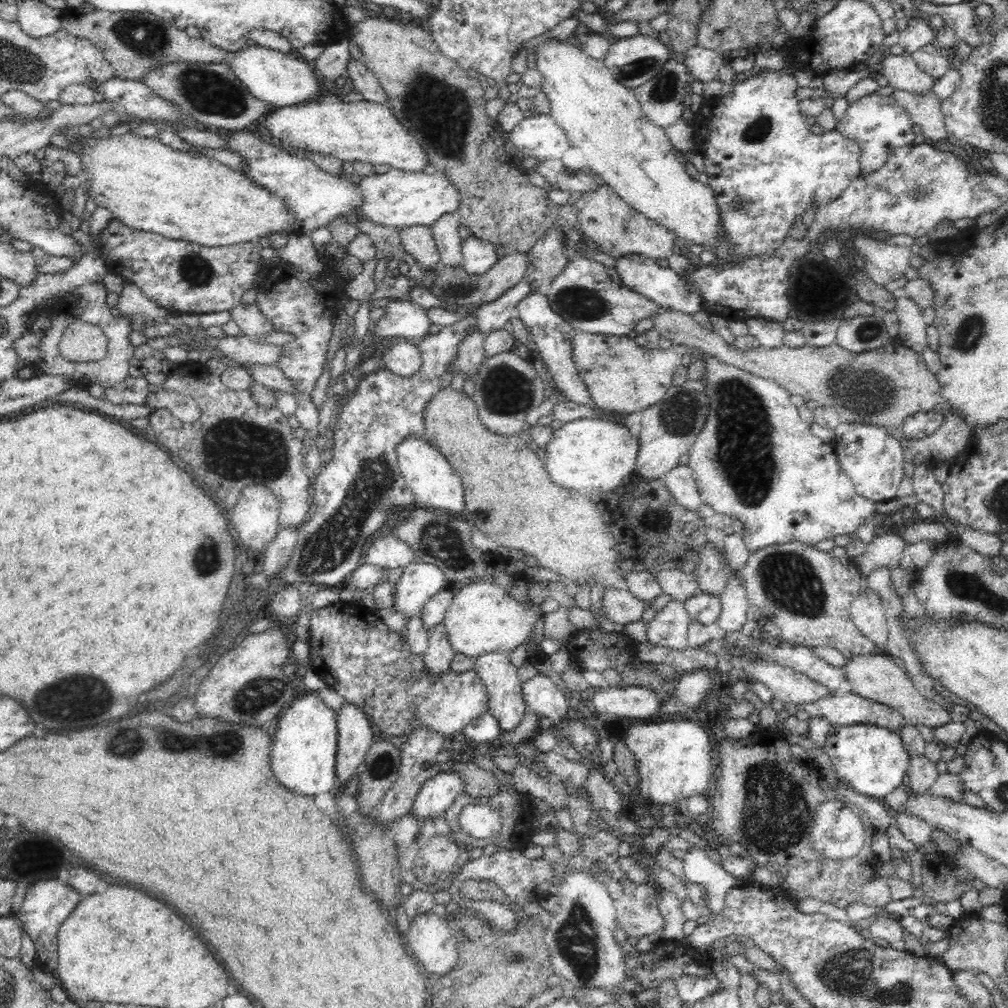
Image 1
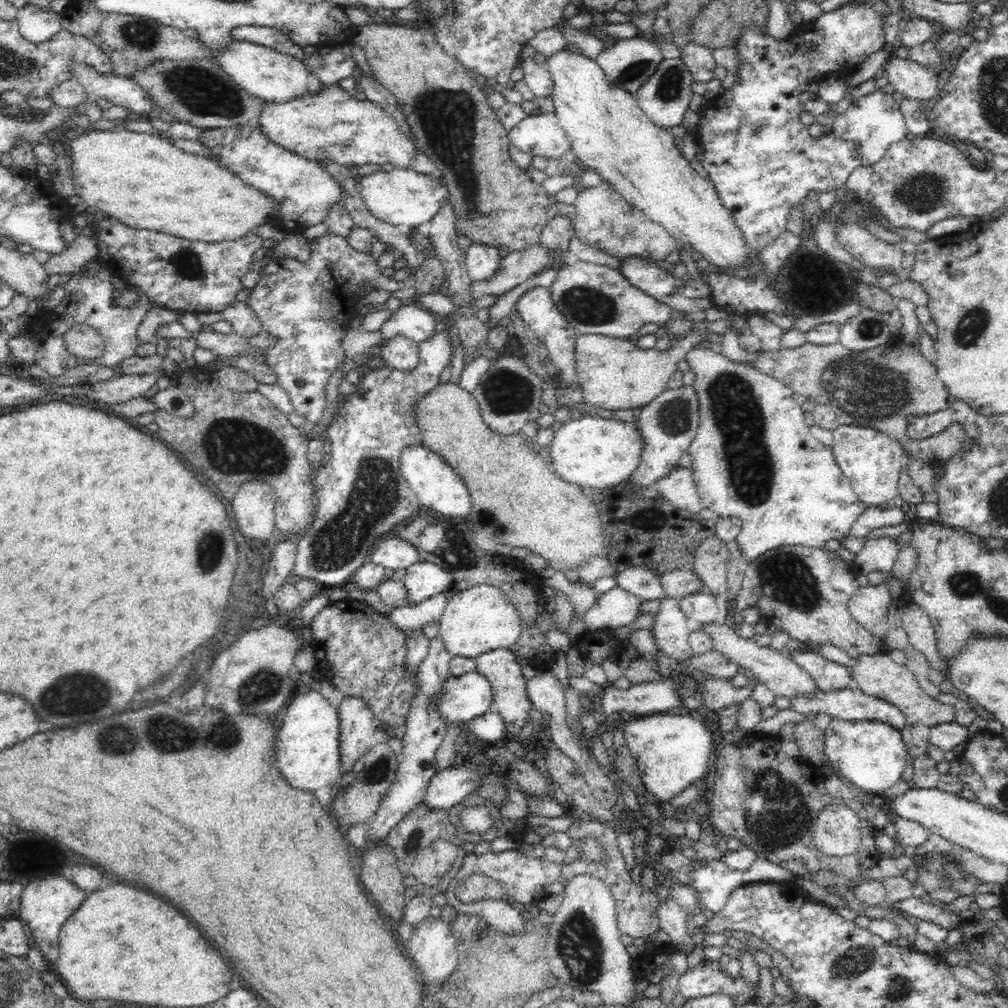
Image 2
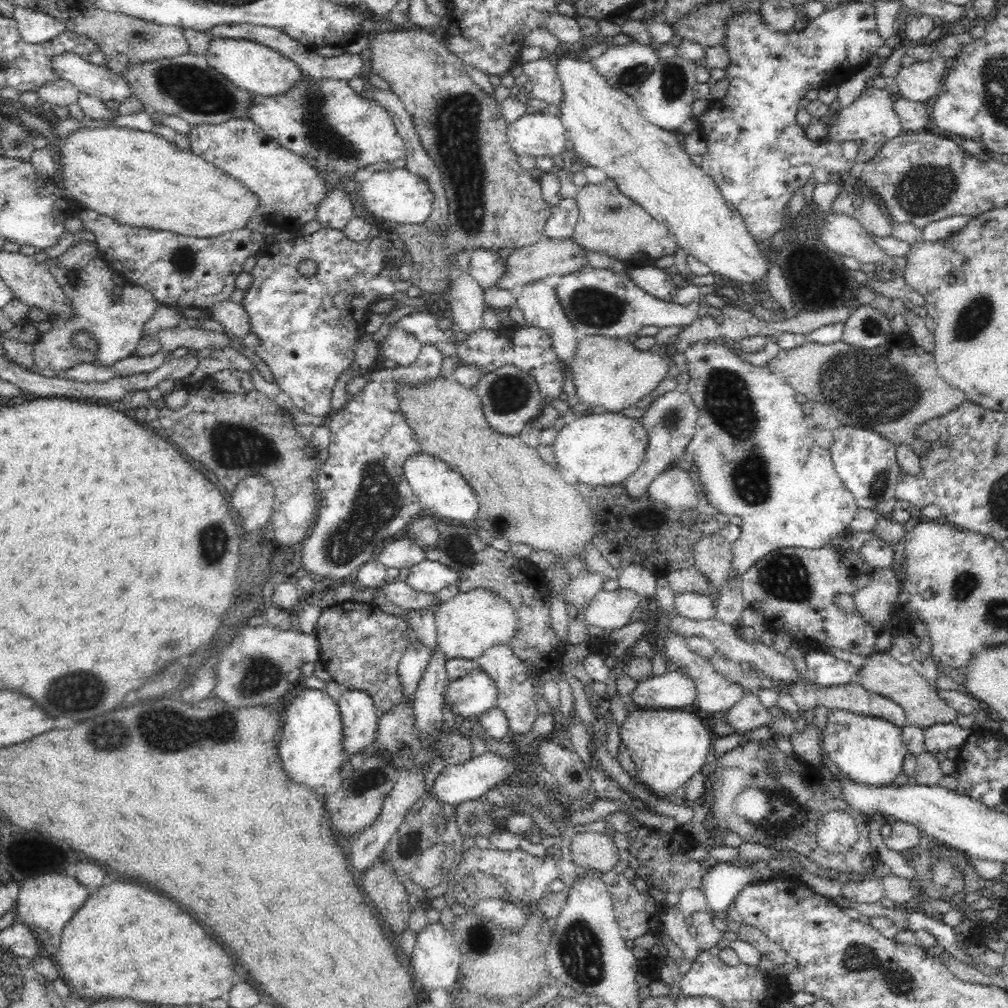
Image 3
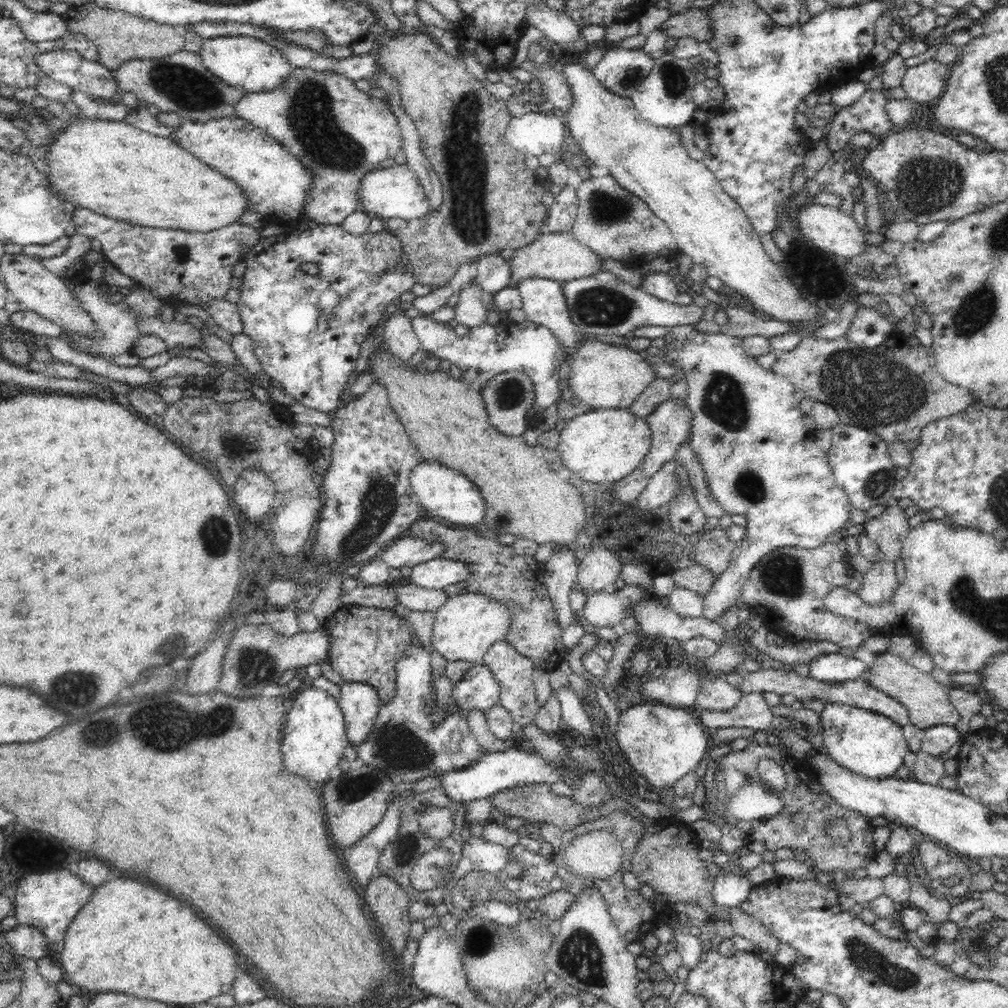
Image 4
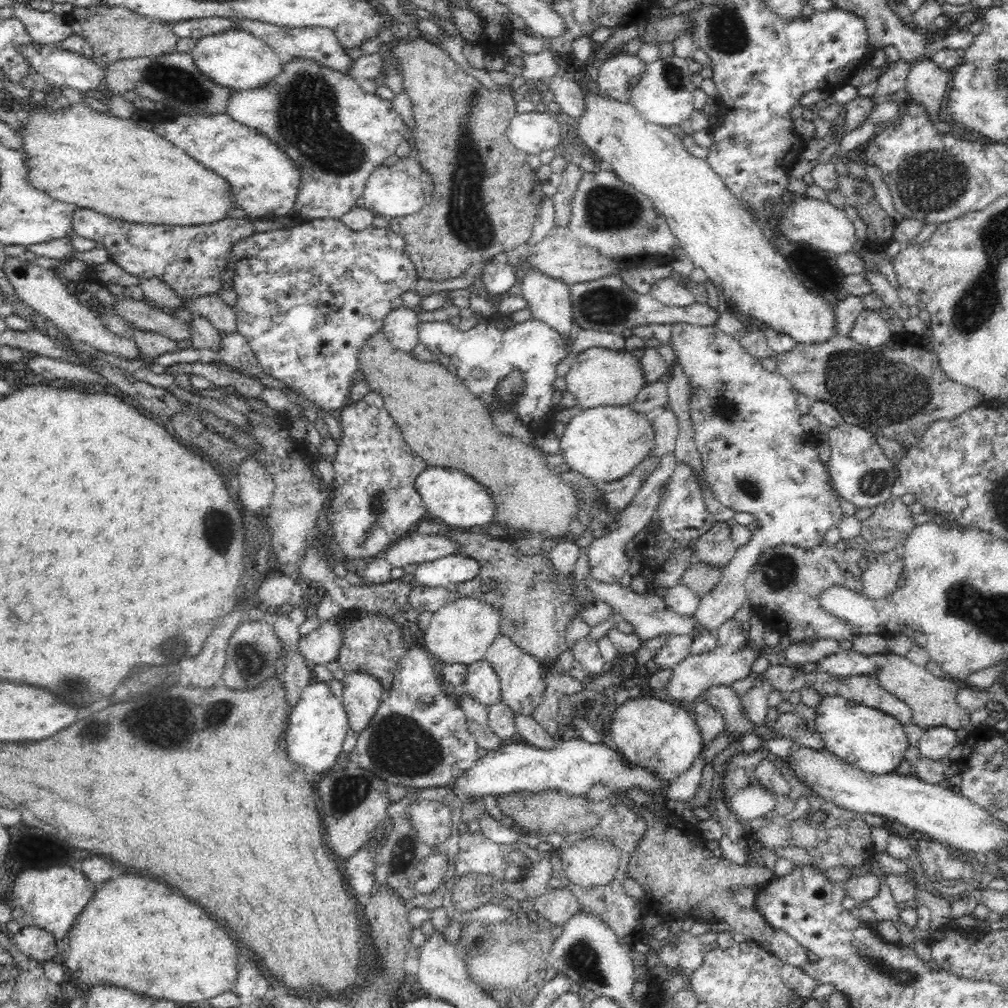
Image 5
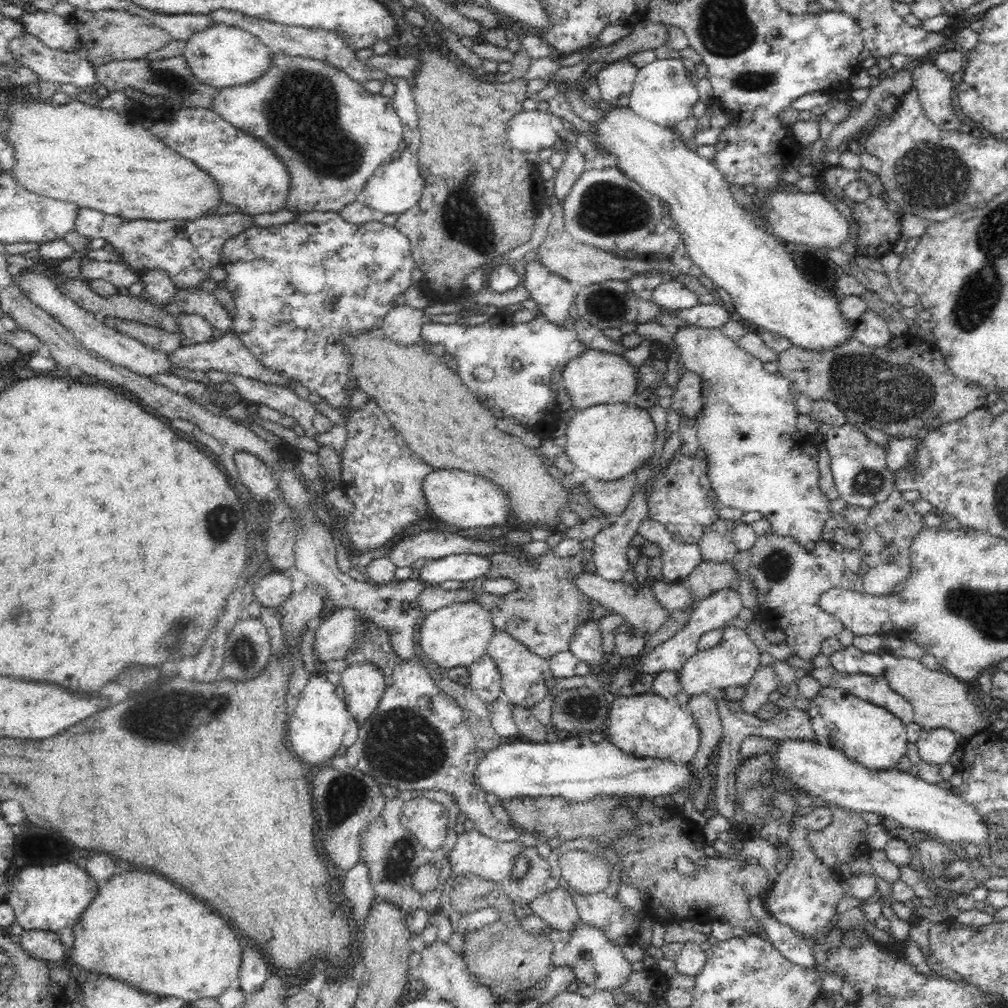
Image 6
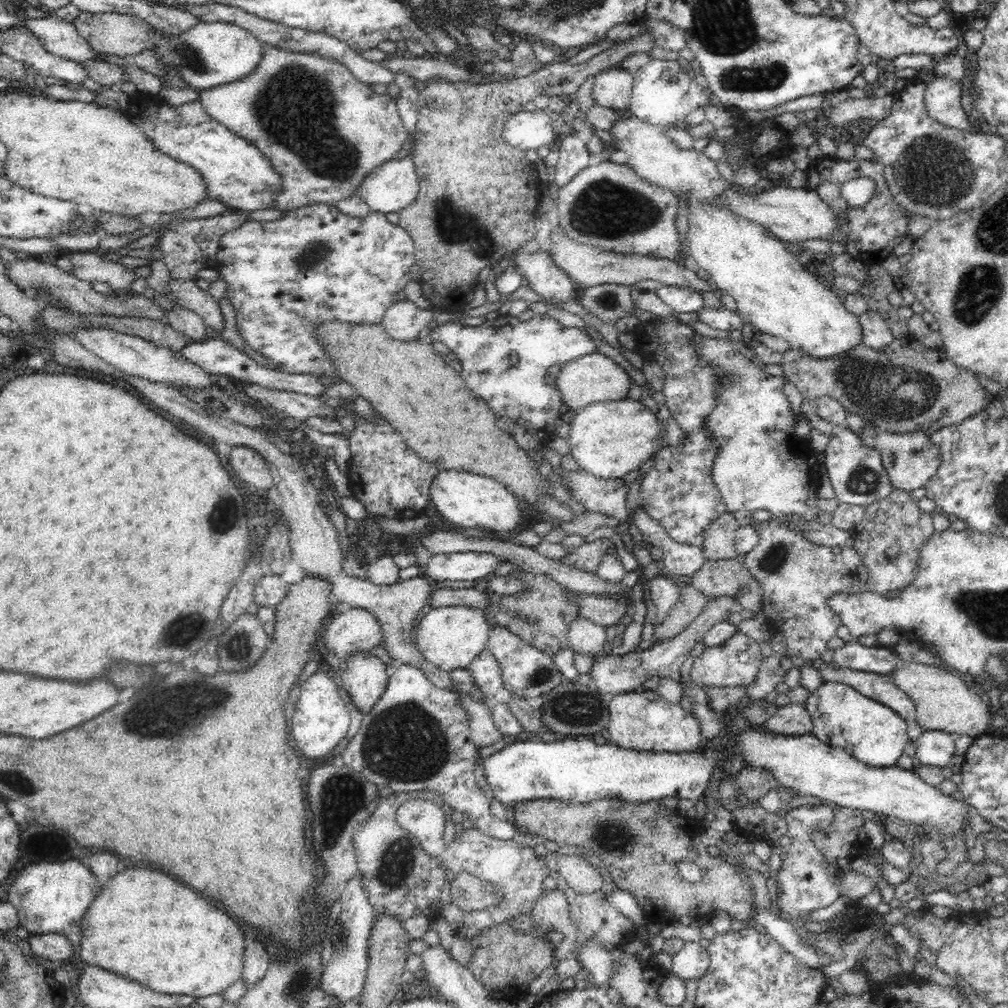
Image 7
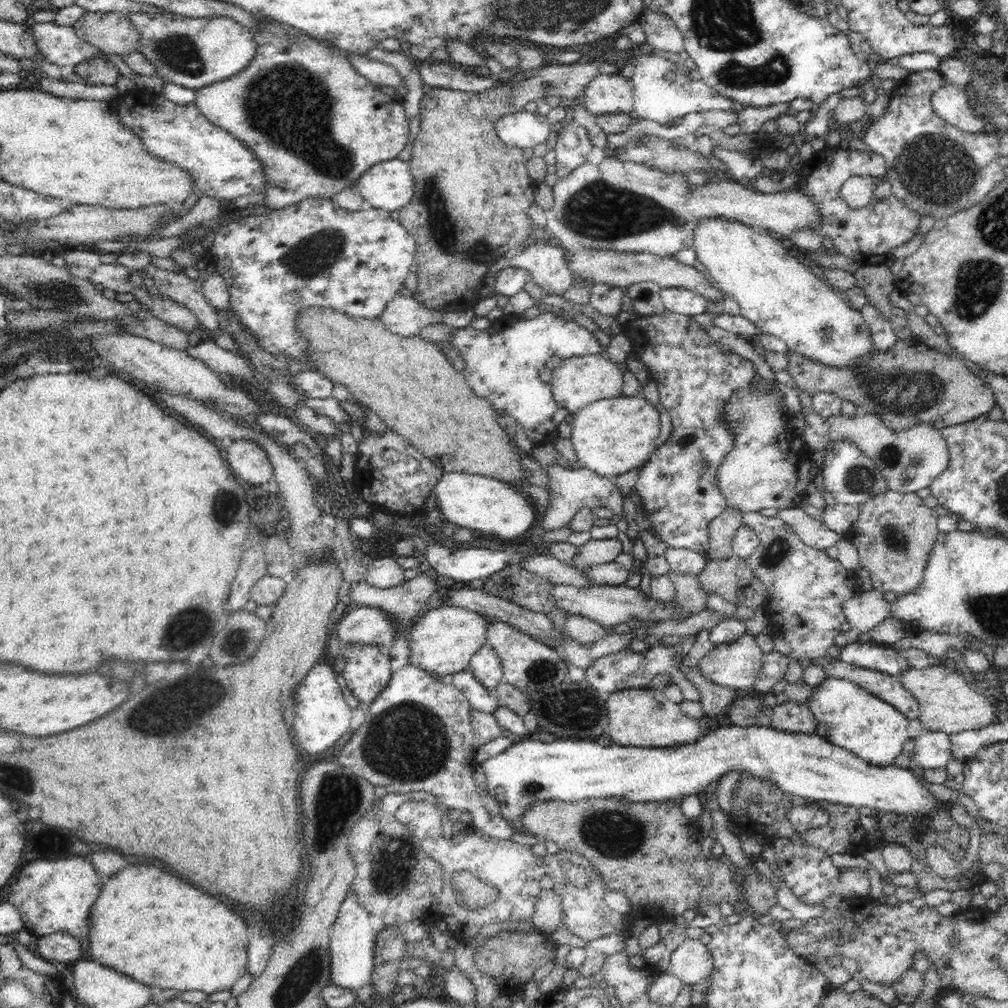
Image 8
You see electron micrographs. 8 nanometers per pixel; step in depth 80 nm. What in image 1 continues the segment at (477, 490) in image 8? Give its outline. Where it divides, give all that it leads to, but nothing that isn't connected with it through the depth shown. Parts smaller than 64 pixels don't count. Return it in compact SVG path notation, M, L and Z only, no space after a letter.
M407 436L396 447L397 461L408 488L413 492L414 502L420 508L440 508L461 513L465 509L465 488L450 461L424 438Z

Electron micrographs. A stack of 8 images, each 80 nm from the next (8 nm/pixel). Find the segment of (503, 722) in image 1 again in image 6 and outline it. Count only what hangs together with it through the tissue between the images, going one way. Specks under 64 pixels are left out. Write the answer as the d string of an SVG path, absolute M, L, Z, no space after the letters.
M495 630L488 643L486 654L495 662L501 673L501 690L509 698L511 705L534 706L547 696L555 683L556 677L552 676L548 668L548 660L530 652L507 632Z

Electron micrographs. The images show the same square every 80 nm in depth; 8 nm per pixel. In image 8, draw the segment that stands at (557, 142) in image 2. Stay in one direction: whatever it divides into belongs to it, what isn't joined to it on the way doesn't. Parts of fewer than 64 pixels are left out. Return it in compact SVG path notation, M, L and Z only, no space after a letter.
M524 110L498 118L495 128L502 142L509 147L533 149L548 140L554 127L546 115Z

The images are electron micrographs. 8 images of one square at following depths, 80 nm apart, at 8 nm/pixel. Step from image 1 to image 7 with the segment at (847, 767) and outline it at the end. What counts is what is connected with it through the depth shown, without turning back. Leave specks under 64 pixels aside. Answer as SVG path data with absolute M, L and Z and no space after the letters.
M823 682L806 700L811 714L812 734L820 741L847 750L856 760L868 766L890 767L896 765L908 742L908 722L890 707L862 696L847 684Z

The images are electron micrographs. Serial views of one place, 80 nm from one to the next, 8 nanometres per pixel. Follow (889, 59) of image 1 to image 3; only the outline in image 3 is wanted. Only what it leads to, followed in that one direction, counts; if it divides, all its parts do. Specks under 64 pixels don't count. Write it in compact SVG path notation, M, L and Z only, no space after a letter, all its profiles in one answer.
M937 55L930 61L902 65L895 76L898 95L914 102L931 103L941 92L940 83L947 65L948 62Z

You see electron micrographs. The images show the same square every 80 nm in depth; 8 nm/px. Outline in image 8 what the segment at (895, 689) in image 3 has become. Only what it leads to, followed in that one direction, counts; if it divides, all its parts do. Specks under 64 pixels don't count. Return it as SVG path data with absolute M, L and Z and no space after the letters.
M941 663L940 665L929 666L924 669L912 667L899 674L901 685L915 696L919 702L919 715L917 718L922 723L925 731L946 732L946 734L958 734L966 730L982 730L996 722L998 711L997 704L983 695L982 691L974 691L966 679L956 670L956 668Z

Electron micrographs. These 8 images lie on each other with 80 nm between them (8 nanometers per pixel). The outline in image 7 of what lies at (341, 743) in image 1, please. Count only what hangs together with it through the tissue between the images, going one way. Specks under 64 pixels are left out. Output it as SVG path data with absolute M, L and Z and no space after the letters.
M367 650L348 654L346 658L341 660L342 664L333 673L342 679L343 687L350 696L352 706L355 706L356 710L359 710L363 715L368 714L386 690L389 679L388 673L386 673L386 665L377 656L367 654Z

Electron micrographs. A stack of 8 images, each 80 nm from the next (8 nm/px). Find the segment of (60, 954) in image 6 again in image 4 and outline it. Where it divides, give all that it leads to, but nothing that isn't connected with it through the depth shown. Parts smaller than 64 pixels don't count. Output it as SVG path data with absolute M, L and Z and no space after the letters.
M18 925L4 934L4 941L10 945L14 953L26 959L38 959L53 956L48 949L48 941L42 933L33 926Z

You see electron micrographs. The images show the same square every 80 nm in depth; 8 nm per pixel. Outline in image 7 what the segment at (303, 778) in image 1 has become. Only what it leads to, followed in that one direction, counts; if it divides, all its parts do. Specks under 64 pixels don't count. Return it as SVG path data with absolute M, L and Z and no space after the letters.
M322 667L304 676L300 684L300 696L289 723L290 739L294 749L302 758L322 760L331 755L332 750L346 737L350 726L350 708L340 699L338 686L332 681L332 672L326 673Z

